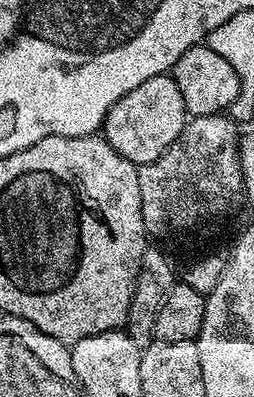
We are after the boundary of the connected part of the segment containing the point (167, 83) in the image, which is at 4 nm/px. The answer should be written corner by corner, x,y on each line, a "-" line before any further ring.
171,74
150,77
150,81
142,81
138,89
130,89
126,97
122,97
106,113
102,128
103,138
122,157
131,163
143,165
162,157
170,145
182,133
186,122
186,112
182,93
178,93
178,85

